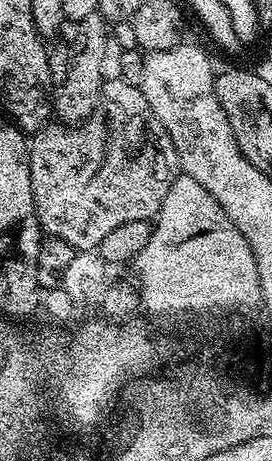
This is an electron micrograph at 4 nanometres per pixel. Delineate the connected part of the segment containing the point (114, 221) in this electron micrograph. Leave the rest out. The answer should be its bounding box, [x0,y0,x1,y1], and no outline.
[29,79,179,251]

